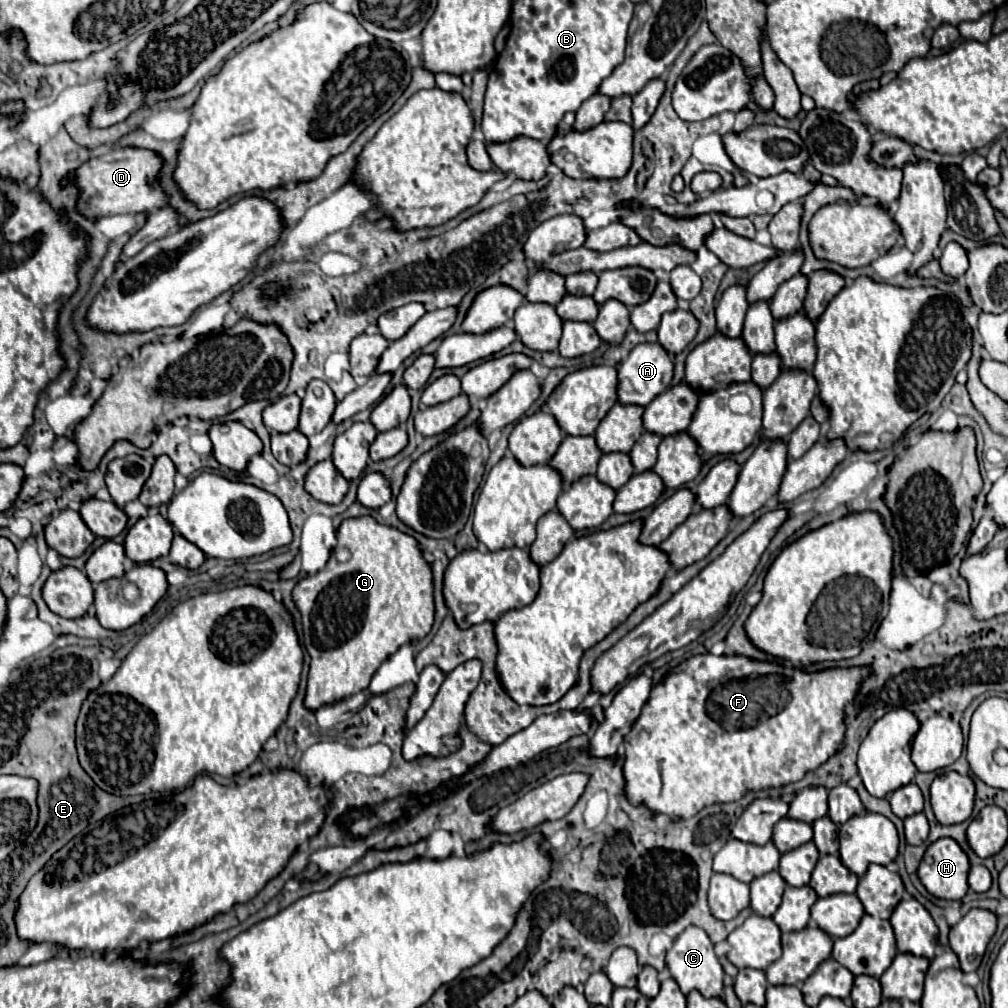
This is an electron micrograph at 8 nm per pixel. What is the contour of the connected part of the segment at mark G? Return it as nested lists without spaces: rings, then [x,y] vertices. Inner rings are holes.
[[[370,515],[344,519],[338,527],[338,545],[326,567],[314,575],[298,581],[292,593],[304,627],[304,647],[310,653],[308,691],[304,705],[312,711],[318,707],[346,699],[358,691],[364,691],[376,673],[376,669],[404,643],[414,643],[426,637],[434,623],[434,577],[430,563],[422,557],[418,541],[402,533],[396,527],[382,525]],[[338,549],[350,551],[350,559],[344,563],[336,557]]]

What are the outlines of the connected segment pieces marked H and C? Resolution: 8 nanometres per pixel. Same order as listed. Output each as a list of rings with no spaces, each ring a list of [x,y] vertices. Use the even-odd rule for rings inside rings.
[[[946,837],[926,849],[918,877],[930,895],[938,899],[962,899],[970,889],[968,871],[970,861],[966,853],[954,839]]]
[[[688,927],[672,945],[672,949],[666,953],[666,965],[672,973],[672,977],[676,979],[676,983],[680,985],[682,993],[688,995],[690,991],[700,991],[706,997],[720,997],[722,995],[722,979],[724,979],[724,969],[718,961],[718,957],[714,955],[714,945],[710,941],[710,937],[706,935],[706,931],[702,931],[700,927]]]

